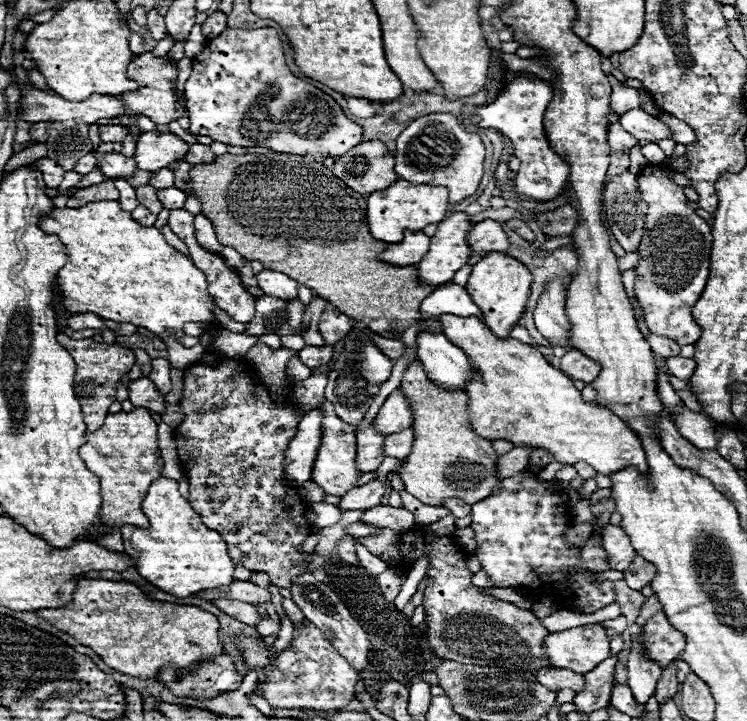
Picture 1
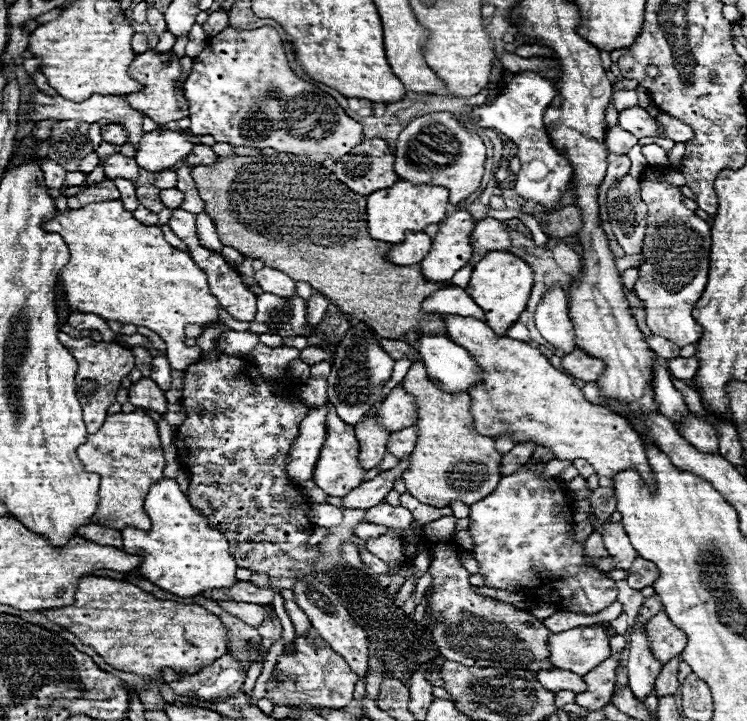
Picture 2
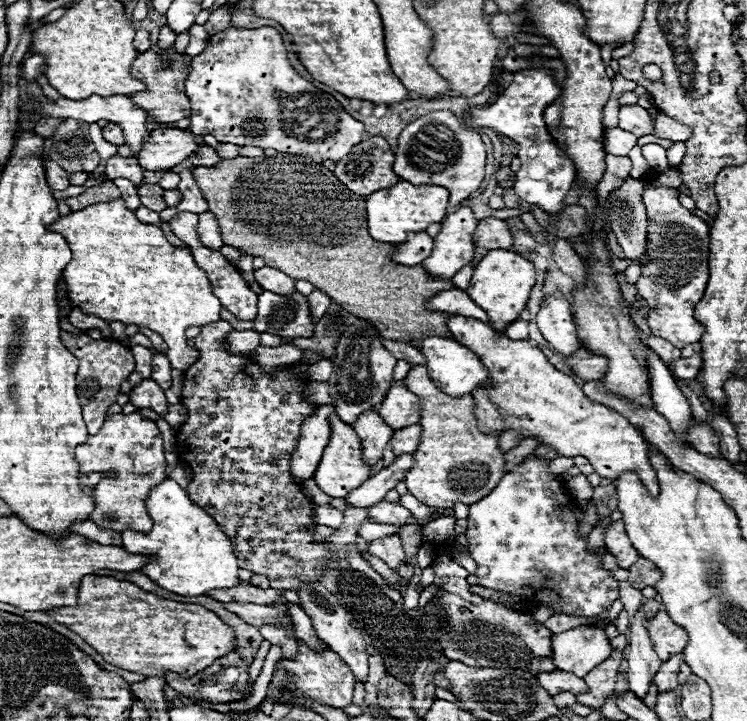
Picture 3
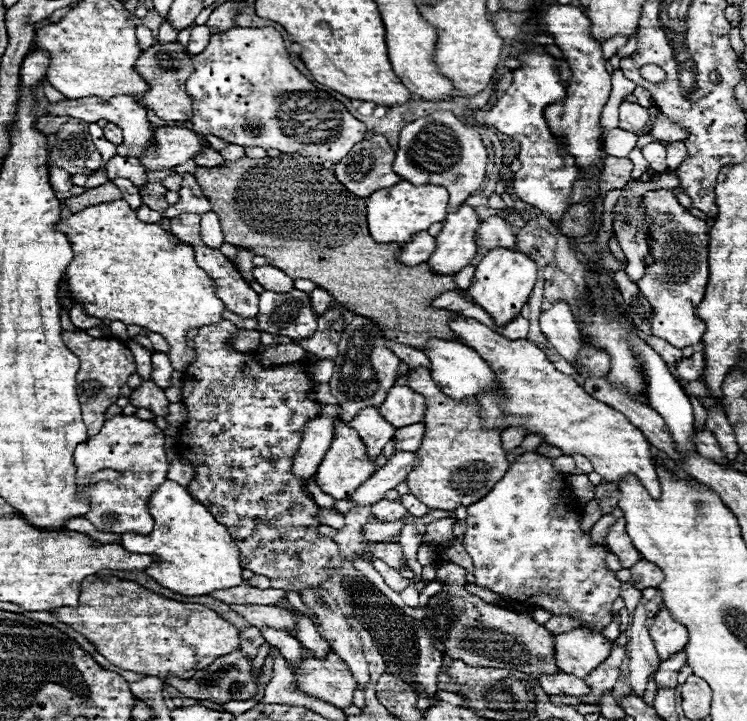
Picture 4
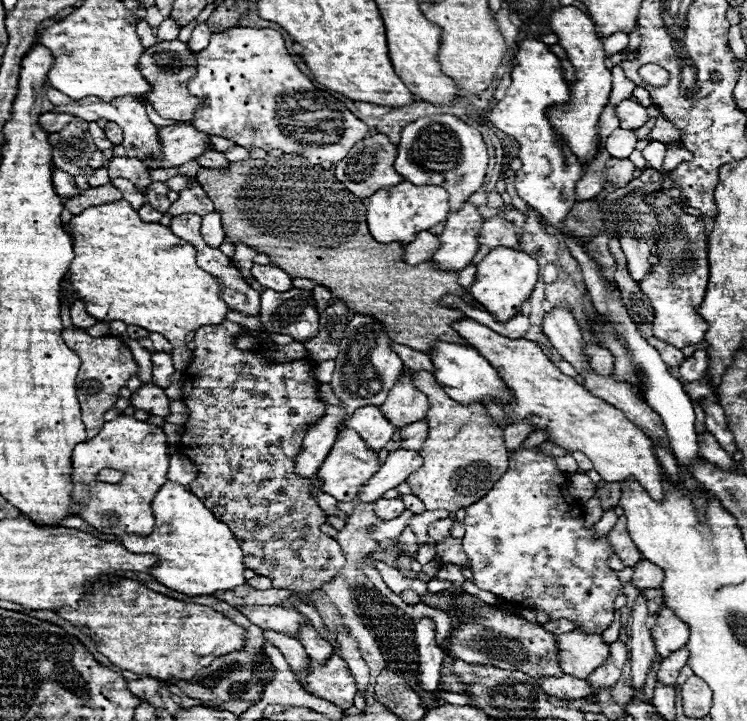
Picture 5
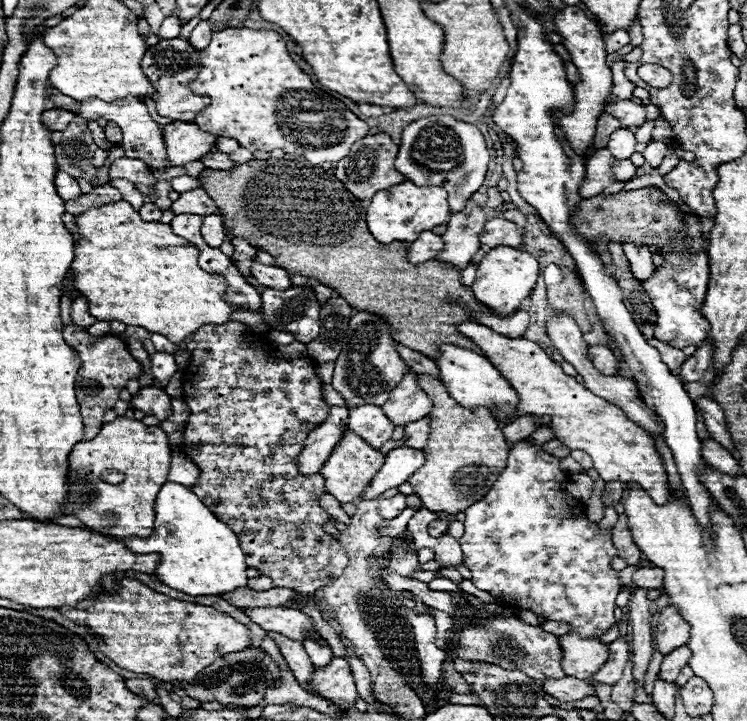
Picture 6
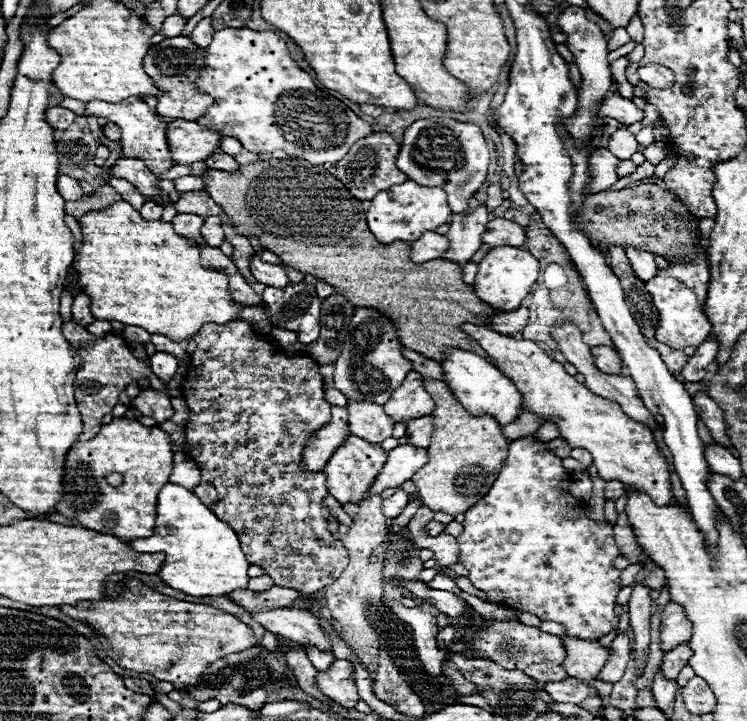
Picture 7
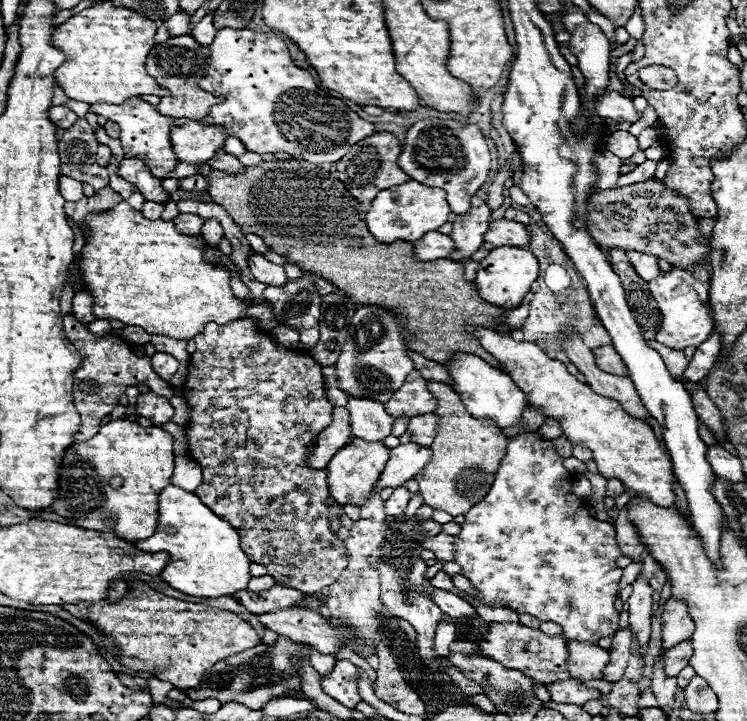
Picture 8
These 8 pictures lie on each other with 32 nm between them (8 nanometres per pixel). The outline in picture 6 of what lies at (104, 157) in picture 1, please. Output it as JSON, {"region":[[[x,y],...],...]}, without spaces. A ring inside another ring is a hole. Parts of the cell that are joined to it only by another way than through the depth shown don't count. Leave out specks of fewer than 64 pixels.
{"region":[[[136,158],[114,160],[114,164],[110,166],[110,178],[126,178],[146,196],[154,192],[154,184],[156,184],[156,178],[152,176],[150,168]]]}

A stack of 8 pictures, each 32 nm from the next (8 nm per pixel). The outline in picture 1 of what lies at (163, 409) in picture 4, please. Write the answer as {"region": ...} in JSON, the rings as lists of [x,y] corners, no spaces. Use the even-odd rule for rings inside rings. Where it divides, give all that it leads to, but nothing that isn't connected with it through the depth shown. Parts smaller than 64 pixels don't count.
{"region":[[[140,378],[140,380],[130,382],[128,400],[134,406],[142,406],[150,412],[158,412],[158,414],[164,412],[164,396],[156,390],[152,380],[148,380],[148,378]]]}

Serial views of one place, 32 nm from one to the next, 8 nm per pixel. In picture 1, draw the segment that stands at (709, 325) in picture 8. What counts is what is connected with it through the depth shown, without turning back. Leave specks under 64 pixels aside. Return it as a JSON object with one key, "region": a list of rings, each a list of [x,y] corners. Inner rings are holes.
{"region":[[[648,164],[638,176],[640,196],[648,204],[648,216],[638,248],[642,258],[634,268],[638,276],[634,292],[642,304],[648,330],[686,346],[694,344],[702,334],[702,328],[692,318],[692,308],[708,280],[712,234],[710,224],[688,206],[684,188],[676,186],[670,174],[672,170],[668,166]]]}

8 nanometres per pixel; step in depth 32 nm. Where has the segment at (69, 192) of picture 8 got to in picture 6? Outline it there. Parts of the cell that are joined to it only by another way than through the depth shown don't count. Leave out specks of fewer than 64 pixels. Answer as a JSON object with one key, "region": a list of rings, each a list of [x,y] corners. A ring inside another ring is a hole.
{"region":[[[66,172],[56,174],[56,190],[64,200],[76,200],[76,196],[82,196],[78,182],[72,176],[68,176]]]}

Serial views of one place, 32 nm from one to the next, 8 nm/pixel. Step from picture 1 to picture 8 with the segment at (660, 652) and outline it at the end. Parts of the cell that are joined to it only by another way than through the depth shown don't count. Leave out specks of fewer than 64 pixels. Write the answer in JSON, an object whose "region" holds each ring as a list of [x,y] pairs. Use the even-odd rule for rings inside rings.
{"region":[[[668,598],[662,606],[662,642],[664,650],[672,648],[674,644],[692,638],[694,622],[688,614],[688,608],[682,600]]]}

